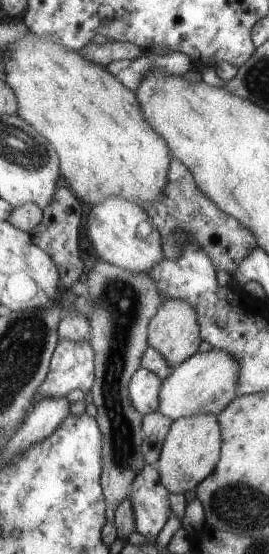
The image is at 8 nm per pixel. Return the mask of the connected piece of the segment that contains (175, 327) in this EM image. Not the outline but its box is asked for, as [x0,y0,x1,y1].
[147,299,202,368]

